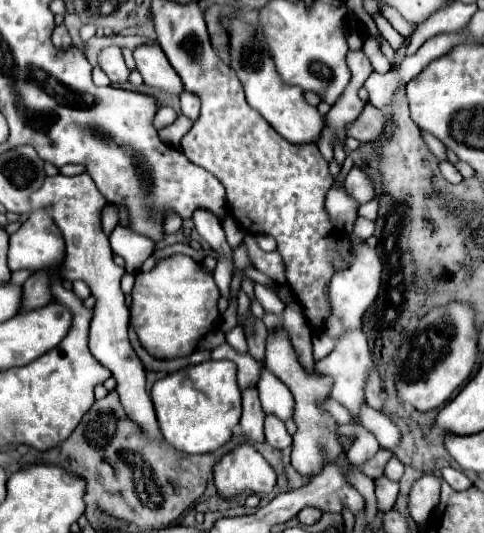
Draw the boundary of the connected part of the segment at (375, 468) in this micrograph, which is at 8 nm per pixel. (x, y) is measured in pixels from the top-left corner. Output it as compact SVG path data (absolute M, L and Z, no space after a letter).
M379 450L371 460L367 460L363 466L355 466L359 472L363 472L363 474L367 474L367 476L371 476L371 478L379 478L379 476L383 476L383 470L385 470L385 464L389 462L389 458L391 458L393 454L389 452L389 450Z

